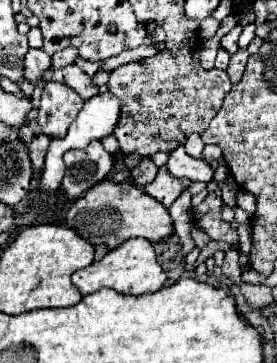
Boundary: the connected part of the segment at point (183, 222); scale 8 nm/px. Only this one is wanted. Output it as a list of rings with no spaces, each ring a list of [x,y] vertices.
[[[186,189],[176,201],[174,205],[168,209],[170,211],[170,217],[174,221],[174,231],[176,235],[182,239],[182,247],[186,253],[190,253],[196,245],[190,237],[190,229],[194,227],[194,219],[192,219],[192,203],[190,203],[190,191]]]

